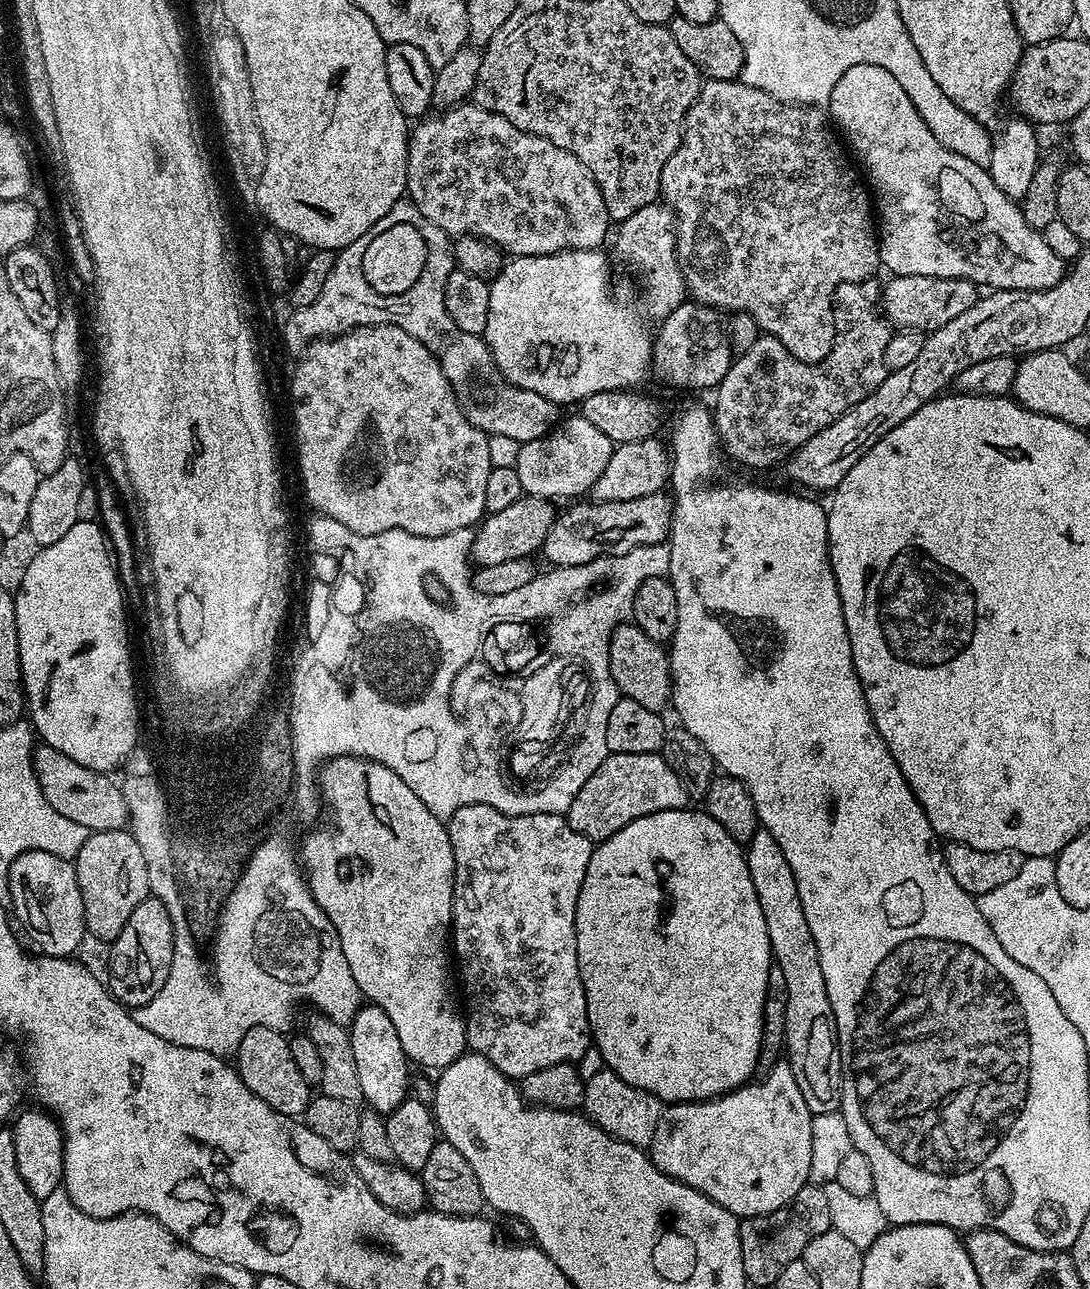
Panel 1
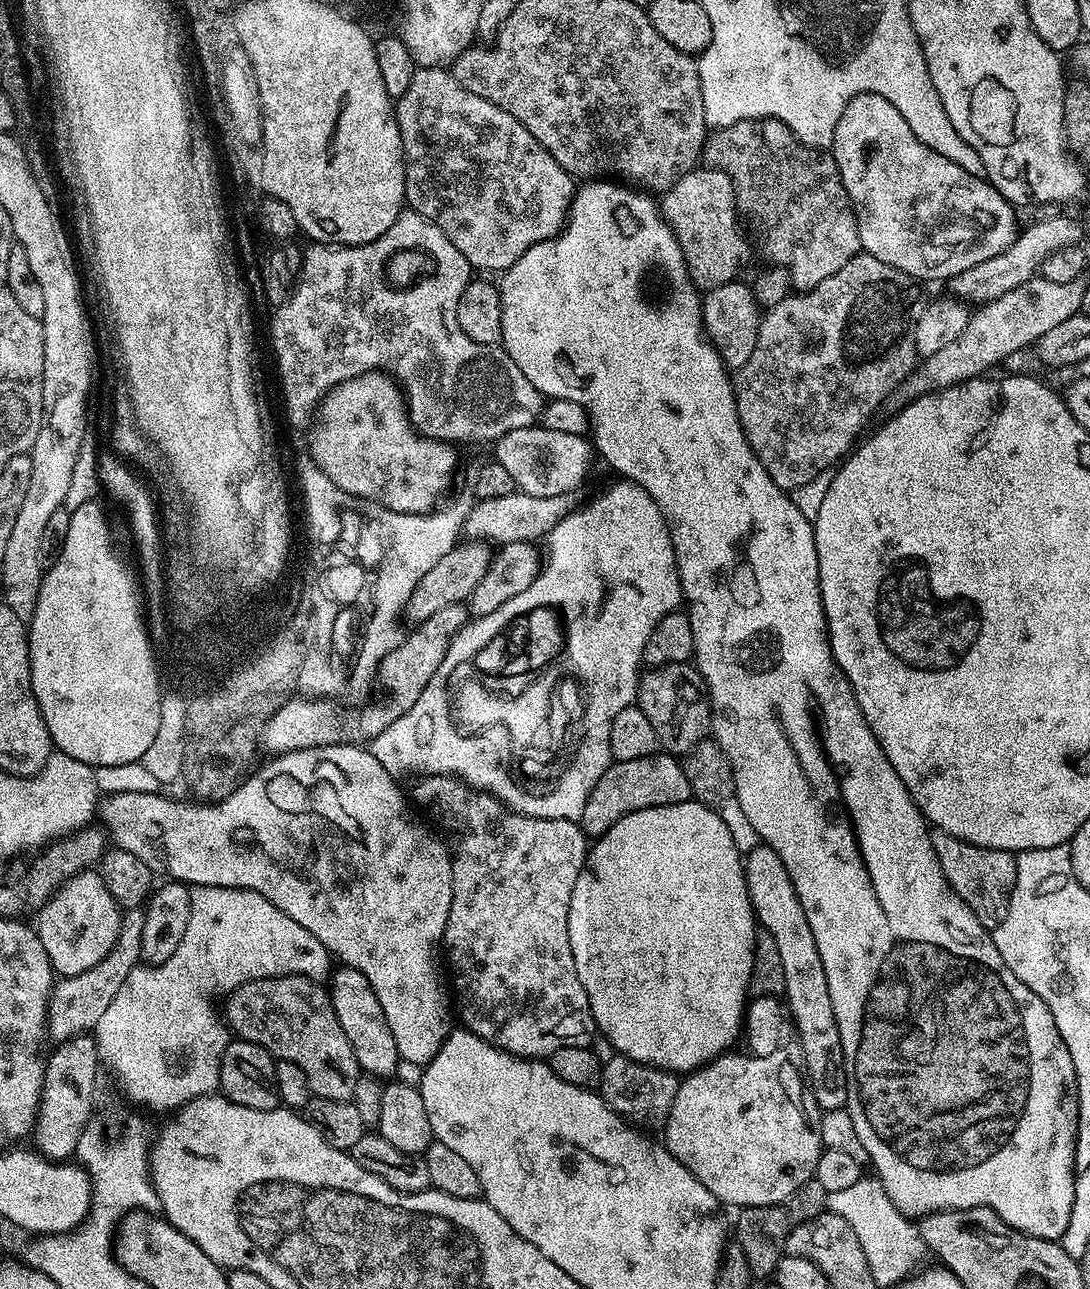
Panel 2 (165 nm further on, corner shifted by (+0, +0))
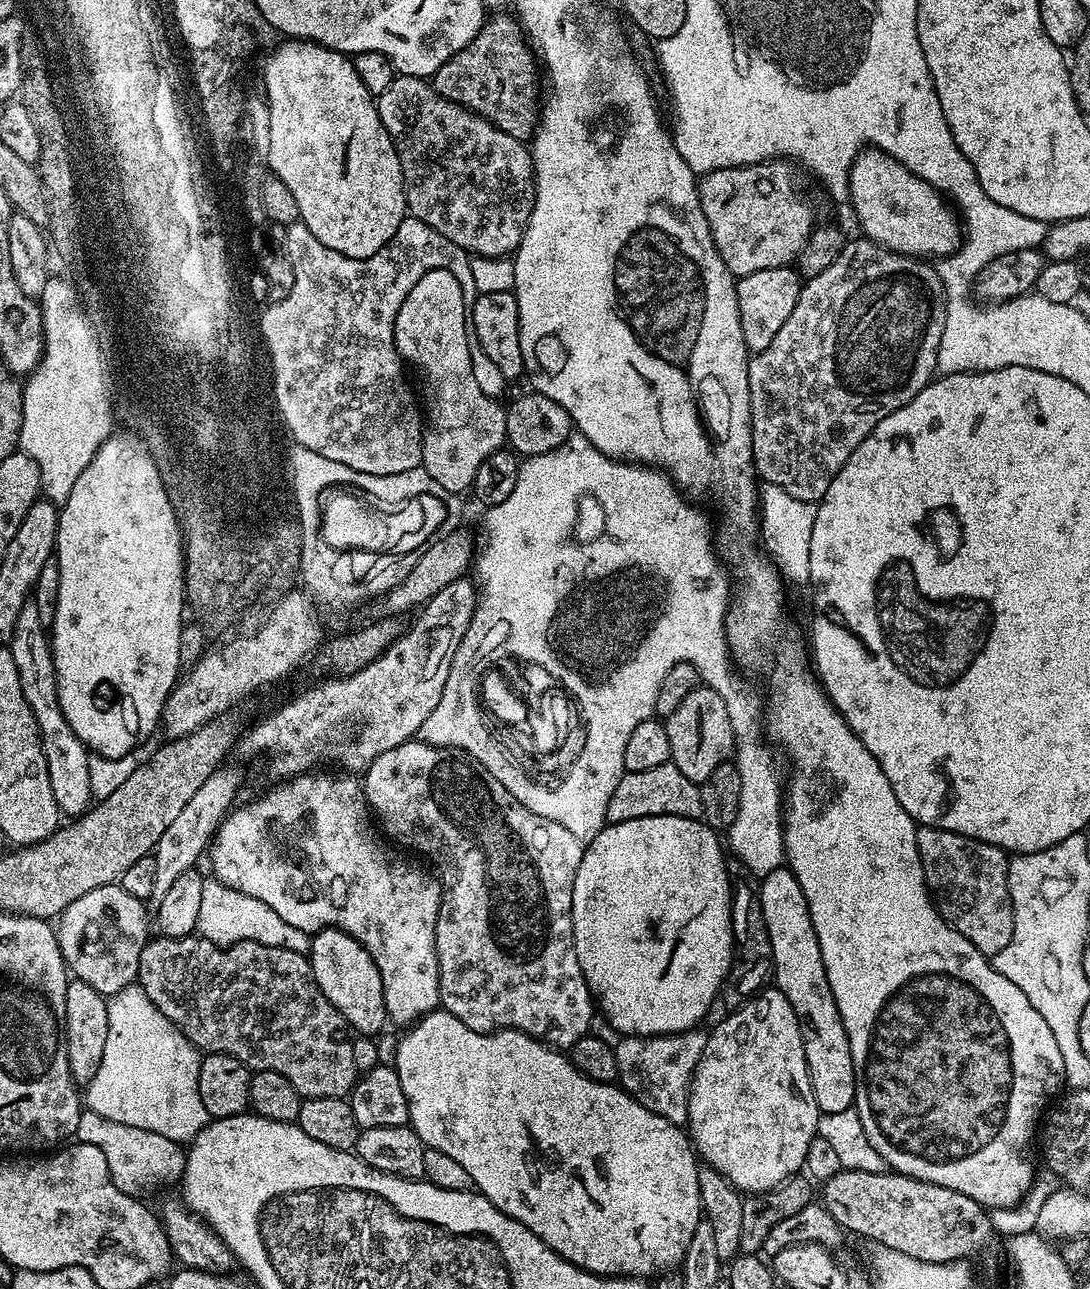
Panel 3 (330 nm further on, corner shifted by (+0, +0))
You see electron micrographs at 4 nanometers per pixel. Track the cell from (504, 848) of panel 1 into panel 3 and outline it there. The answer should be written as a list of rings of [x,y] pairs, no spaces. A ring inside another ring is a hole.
[[[413,738],[402,746],[394,746],[394,750],[386,750],[386,754],[378,754],[374,762],[362,772],[364,799],[367,800],[375,823],[382,829],[383,835],[397,845],[414,848],[444,866],[453,863],[452,892],[443,893],[438,922],[434,930],[434,942],[440,975],[439,1007],[445,1012],[454,1014],[458,1022],[462,1022],[475,1032],[494,1032],[505,1028],[515,1028],[517,1032],[525,1032],[535,1036],[545,1044],[557,1049],[568,1050],[578,1038],[589,1035],[591,1018],[594,1015],[592,993],[588,991],[588,983],[582,974],[582,966],[578,966],[578,954],[572,941],[572,891],[574,890],[574,874],[578,870],[578,862],[582,862],[585,845],[566,826],[558,822],[550,822],[550,818],[542,818],[534,814],[534,810],[526,810],[526,806],[514,802],[514,797],[490,770],[482,766],[482,762],[474,760],[460,748],[436,748],[422,739]]]

